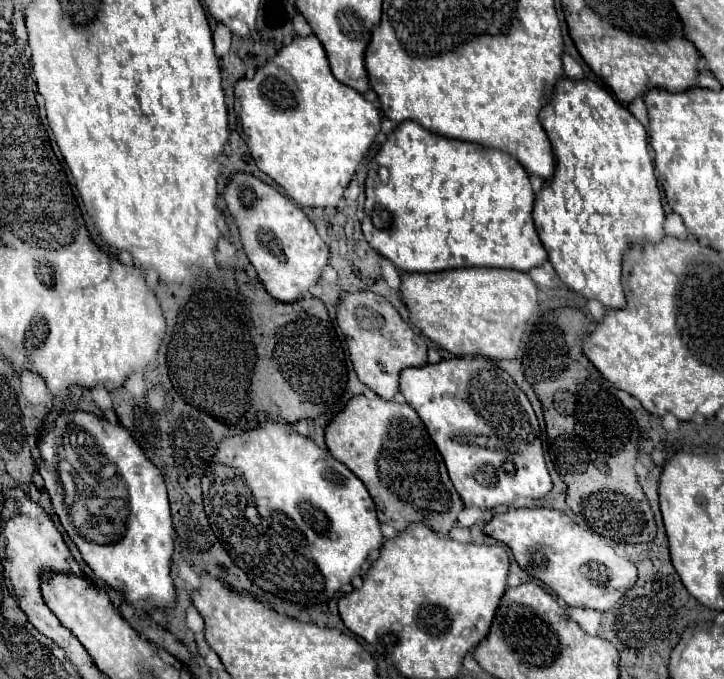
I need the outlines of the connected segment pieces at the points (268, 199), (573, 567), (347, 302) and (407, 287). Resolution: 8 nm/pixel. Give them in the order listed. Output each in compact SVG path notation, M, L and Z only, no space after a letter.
M234 174L224 190L224 200L226 200L230 214L234 216L236 224L238 224L244 252L246 252L250 264L256 268L260 280L264 282L266 292L280 302L296 302L302 296L306 296L310 292L310 288L320 282L320 276L322 276L324 266L328 264L330 252L328 252L328 246L318 236L314 224L302 212L302 208L296 206L284 194L280 194L276 188L254 178L252 174Z
M510 508L506 514L496 514L486 524L486 534L504 542L520 568L532 578L542 580L568 606L592 608L608 612L638 578L636 566L606 546L604 540L580 528L570 516L548 508Z
M374 292L348 294L338 302L338 326L346 336L354 370L362 384L372 388L380 398L394 400L404 368L420 368L428 364L428 346L422 334L412 330L396 312L396 308Z
M464 268L436 274L402 274L400 290L414 326L454 356L514 360L528 320L540 308L538 286L518 270Z

